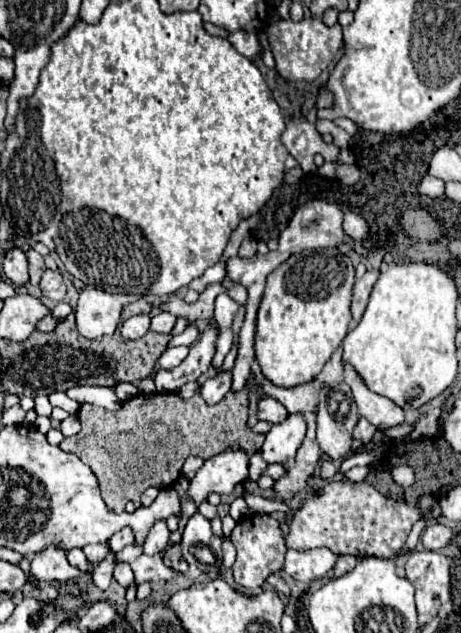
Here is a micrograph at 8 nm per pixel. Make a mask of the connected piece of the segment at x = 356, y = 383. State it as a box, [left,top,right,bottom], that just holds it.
[341,361,405,431]

